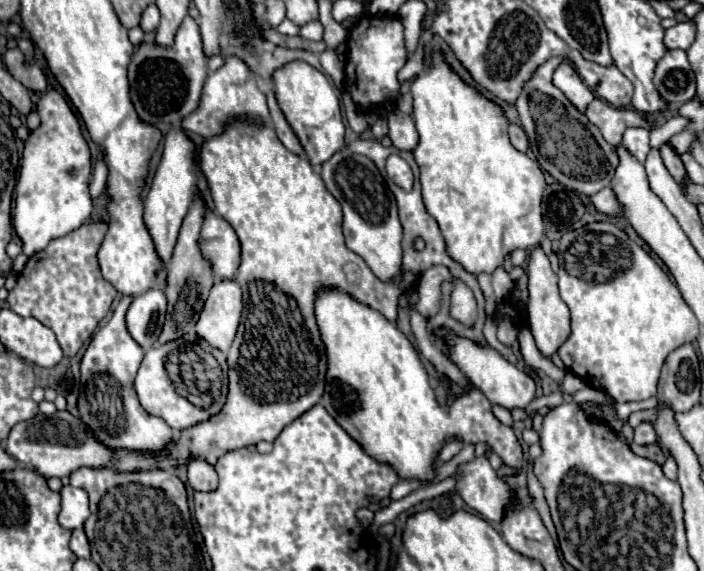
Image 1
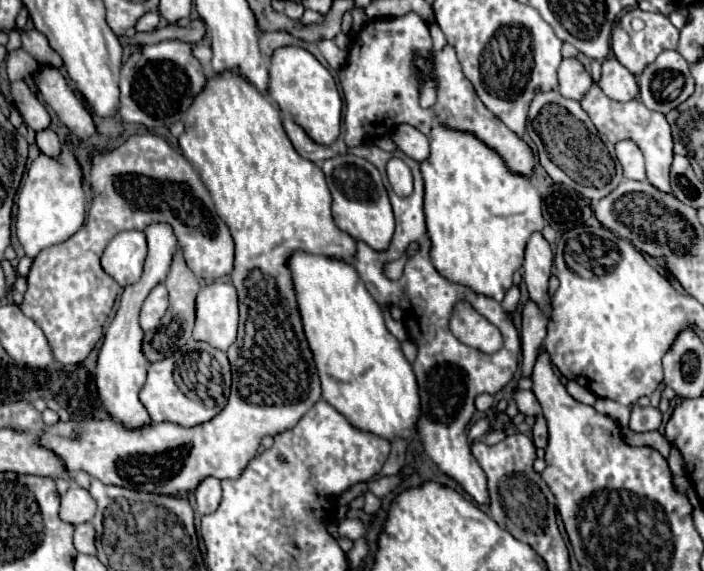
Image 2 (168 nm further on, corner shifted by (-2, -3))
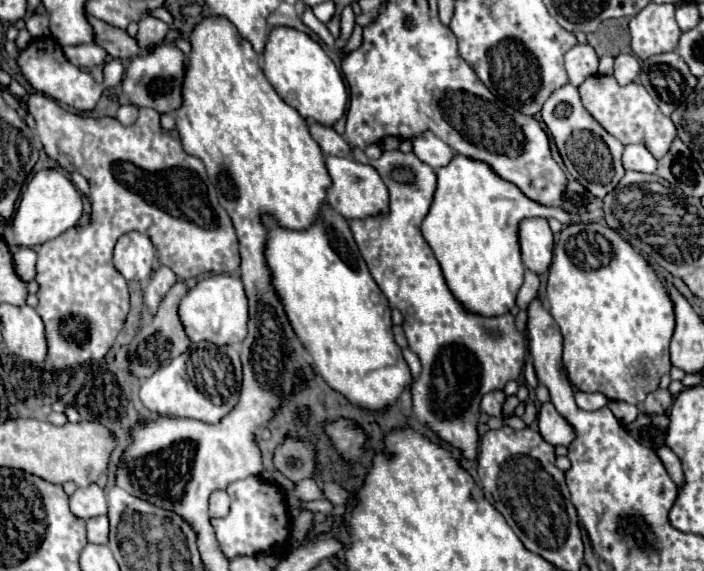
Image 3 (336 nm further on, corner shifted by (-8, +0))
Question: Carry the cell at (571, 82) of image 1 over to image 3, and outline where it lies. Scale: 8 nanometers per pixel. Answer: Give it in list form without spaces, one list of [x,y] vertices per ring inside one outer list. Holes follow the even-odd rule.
[[[576,44],[572,50],[564,54],[564,66],[568,72],[568,80],[574,86],[580,86],[586,78],[596,76],[598,70],[598,56],[592,46]]]

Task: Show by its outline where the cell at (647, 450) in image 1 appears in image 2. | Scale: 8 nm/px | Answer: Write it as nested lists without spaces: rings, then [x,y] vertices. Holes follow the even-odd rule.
[[[626,429],[626,441],[628,441],[630,445],[636,445],[636,447],[648,445],[648,447],[660,451],[662,457],[668,457],[668,455],[670,455],[670,443],[666,441],[666,437],[664,437],[660,431],[644,431],[644,433],[636,433],[636,431]]]

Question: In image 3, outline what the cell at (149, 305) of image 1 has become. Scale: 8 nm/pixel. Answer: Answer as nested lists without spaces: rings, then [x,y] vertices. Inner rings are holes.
[[[160,266],[154,276],[150,278],[146,290],[144,290],[144,304],[148,308],[150,316],[156,316],[156,310],[160,306],[160,302],[164,300],[166,292],[172,288],[172,284],[178,280],[178,276],[168,268],[168,266]]]

